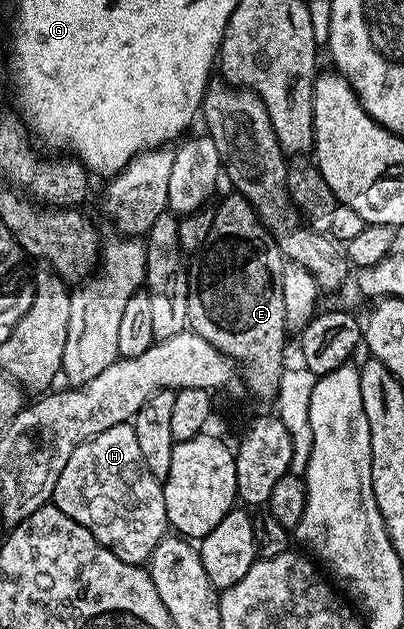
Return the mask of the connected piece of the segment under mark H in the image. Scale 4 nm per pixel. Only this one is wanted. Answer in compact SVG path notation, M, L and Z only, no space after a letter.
M130 423L104 429L104 433L79 445L76 453L68 457L68 465L64 465L64 473L60 473L60 481L56 481L52 502L68 517L72 517L72 521L84 525L84 529L88 529L88 533L92 533L100 545L116 553L116 557L125 563L145 564L160 541L168 535L168 513L164 509L162 483L148 469Z

